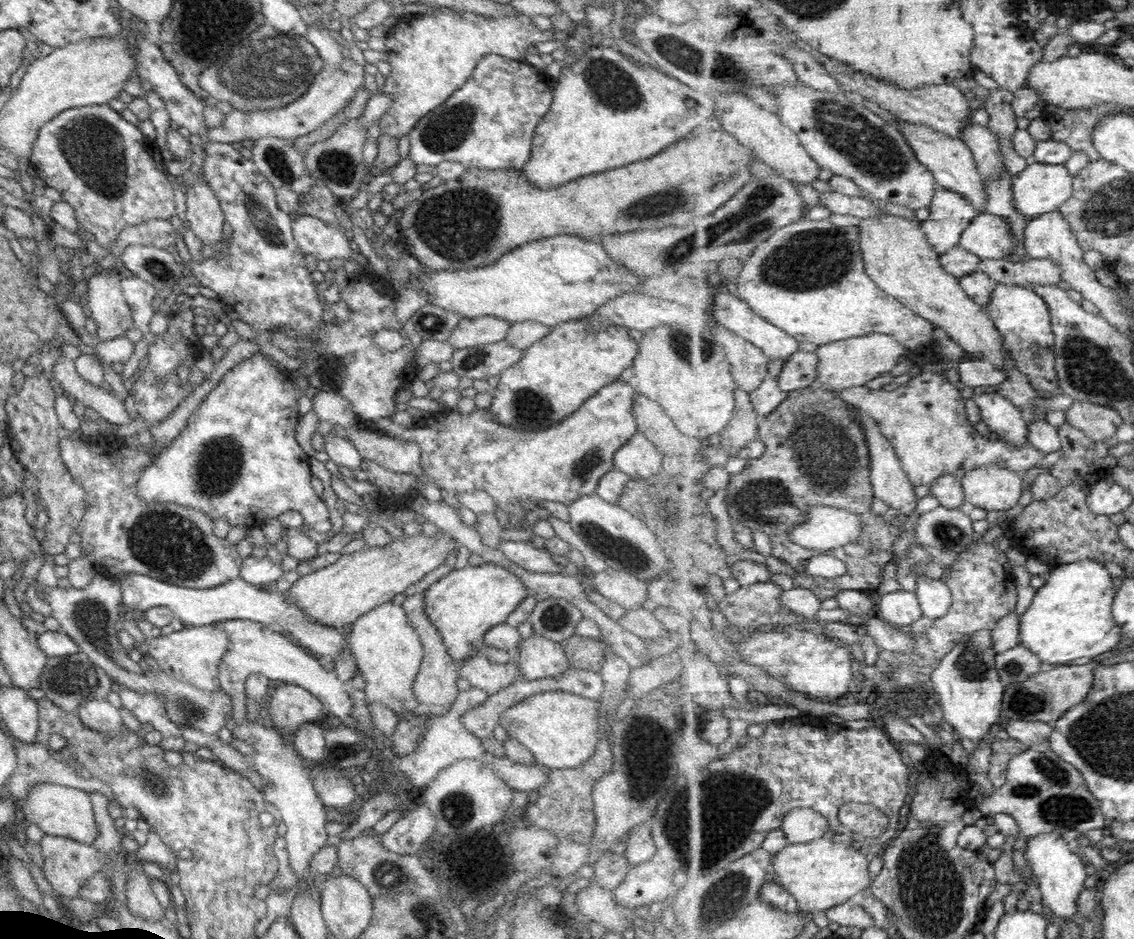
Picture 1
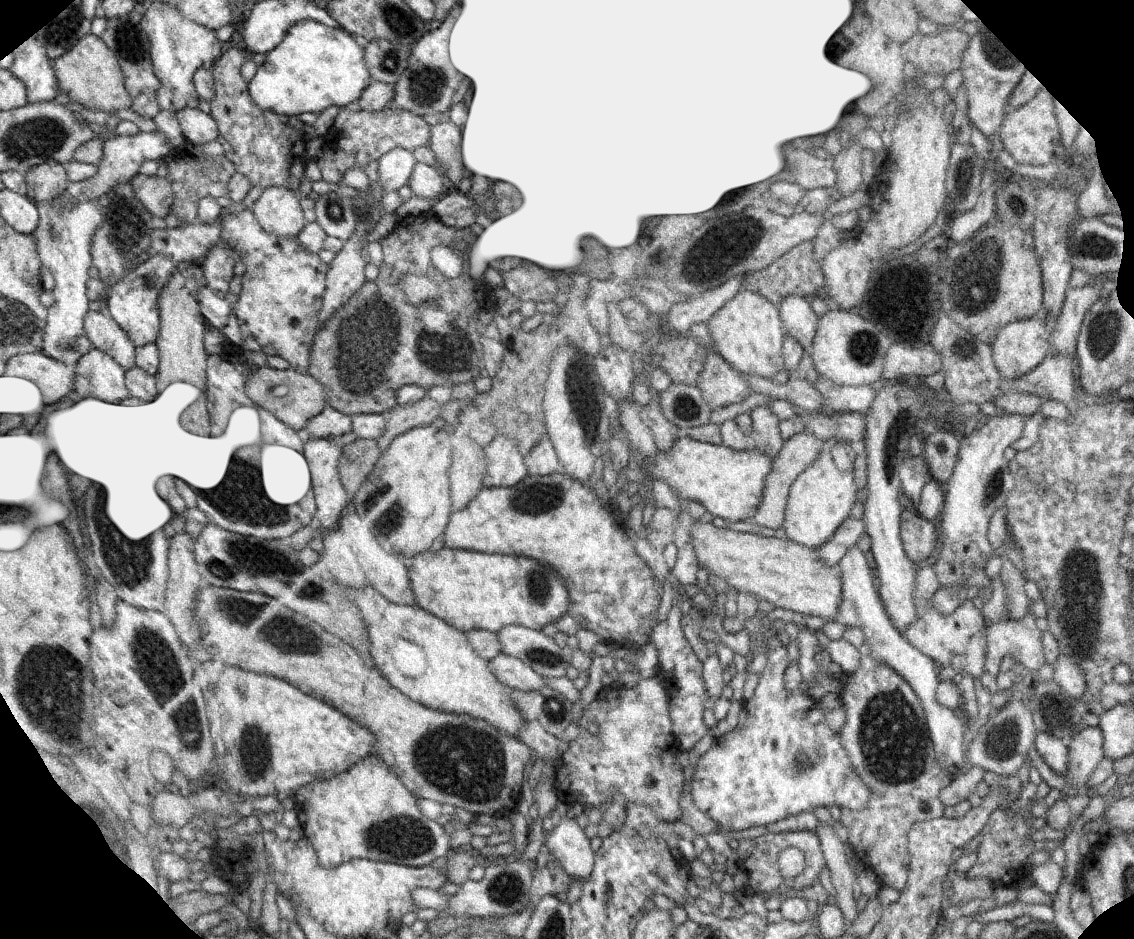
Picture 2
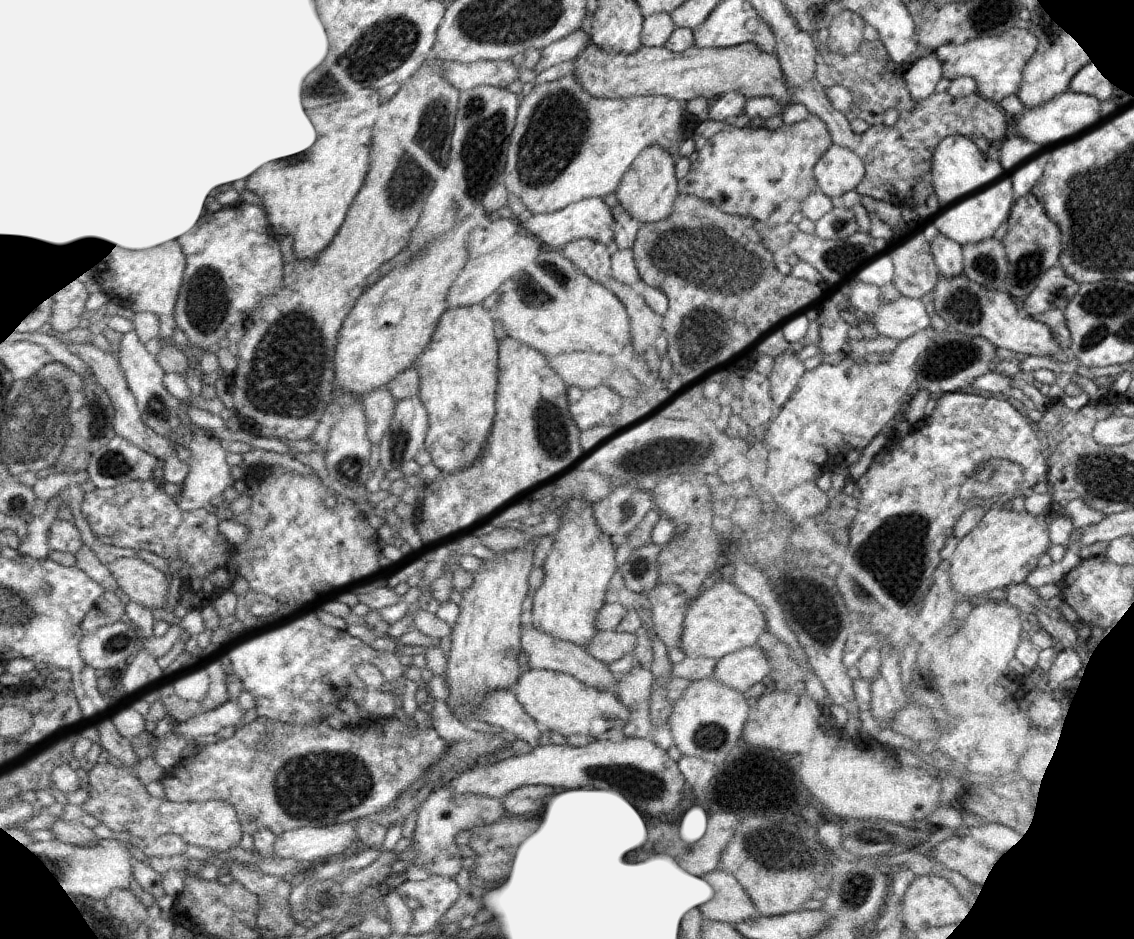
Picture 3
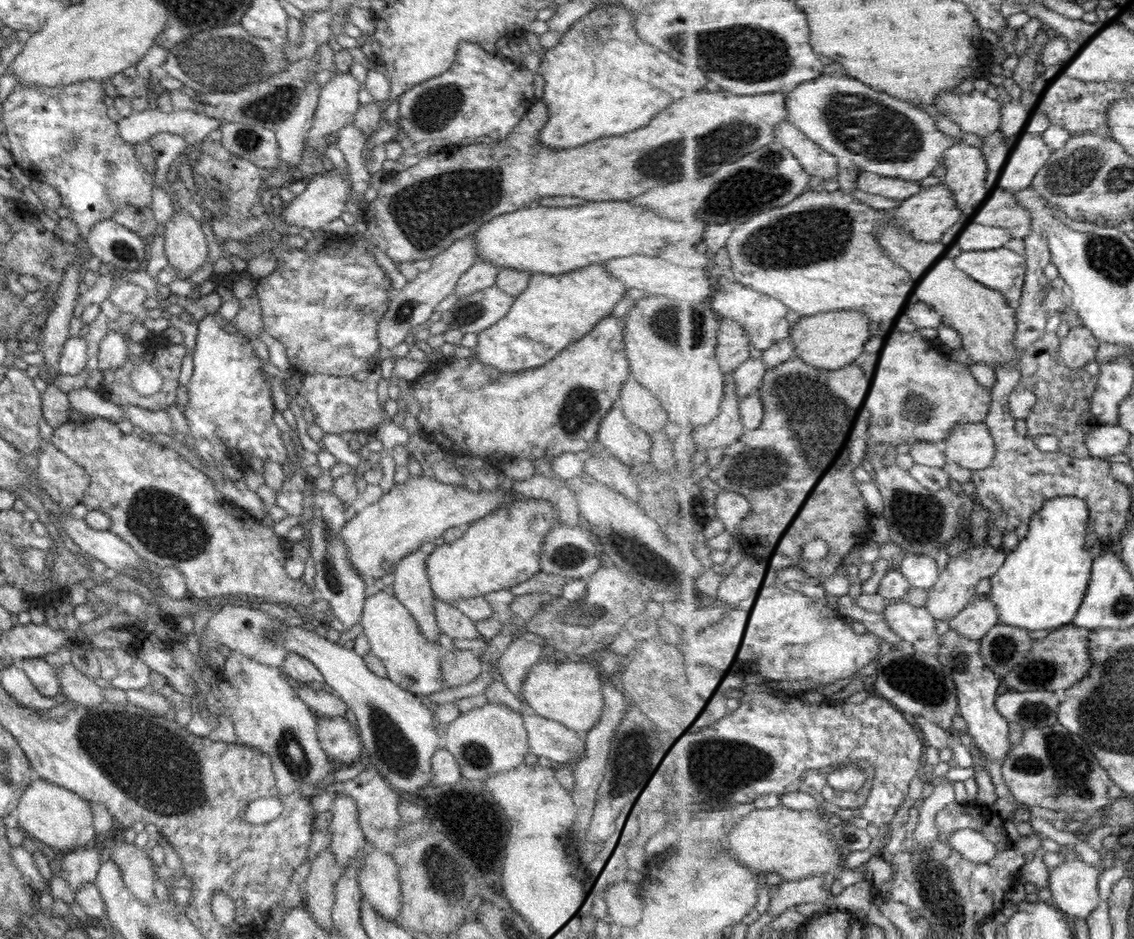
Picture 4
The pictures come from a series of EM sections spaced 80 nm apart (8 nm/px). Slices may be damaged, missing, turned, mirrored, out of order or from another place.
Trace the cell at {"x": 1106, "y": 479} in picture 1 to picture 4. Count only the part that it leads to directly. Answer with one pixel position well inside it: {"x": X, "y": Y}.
{"x": 1104, "y": 441}

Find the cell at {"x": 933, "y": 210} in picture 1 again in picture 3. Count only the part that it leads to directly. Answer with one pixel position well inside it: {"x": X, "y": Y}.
{"x": 619, "y": 20}

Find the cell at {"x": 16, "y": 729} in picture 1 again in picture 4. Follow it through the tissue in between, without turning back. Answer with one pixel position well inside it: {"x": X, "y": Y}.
{"x": 17, "y": 686}

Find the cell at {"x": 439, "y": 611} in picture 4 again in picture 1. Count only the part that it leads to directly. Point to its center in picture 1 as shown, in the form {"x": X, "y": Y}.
{"x": 481, "y": 673}

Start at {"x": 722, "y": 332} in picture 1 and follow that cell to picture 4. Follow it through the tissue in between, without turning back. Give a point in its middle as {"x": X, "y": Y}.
{"x": 734, "y": 344}

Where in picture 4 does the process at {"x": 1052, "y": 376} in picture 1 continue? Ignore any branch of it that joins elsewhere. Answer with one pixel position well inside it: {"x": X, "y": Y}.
{"x": 1001, "y": 268}

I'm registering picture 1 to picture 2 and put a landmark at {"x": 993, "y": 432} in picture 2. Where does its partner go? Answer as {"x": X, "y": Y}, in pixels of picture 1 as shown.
{"x": 308, "y": 828}

